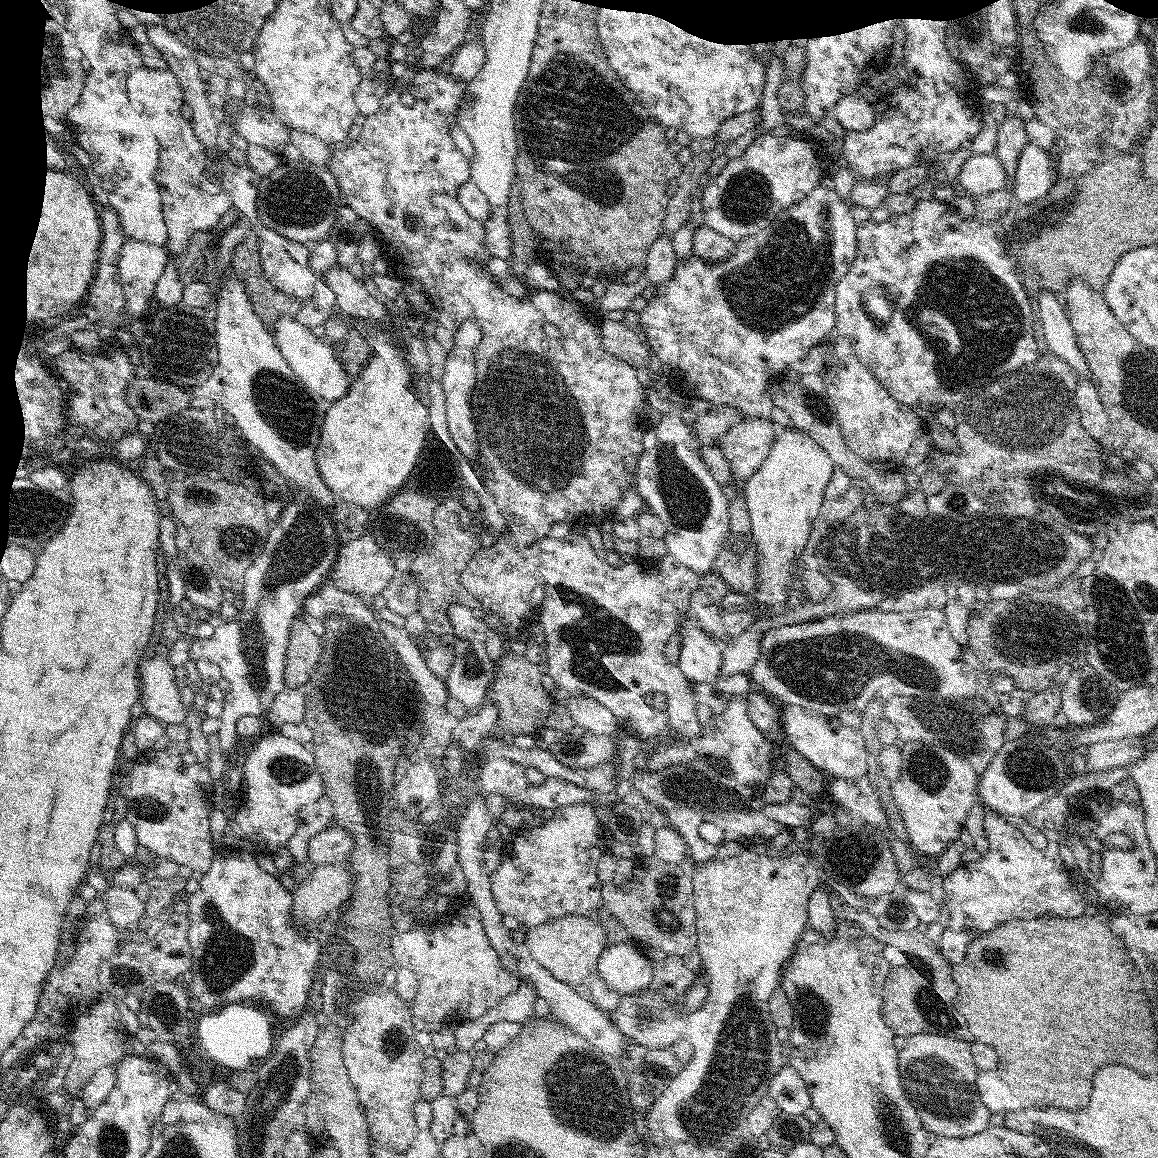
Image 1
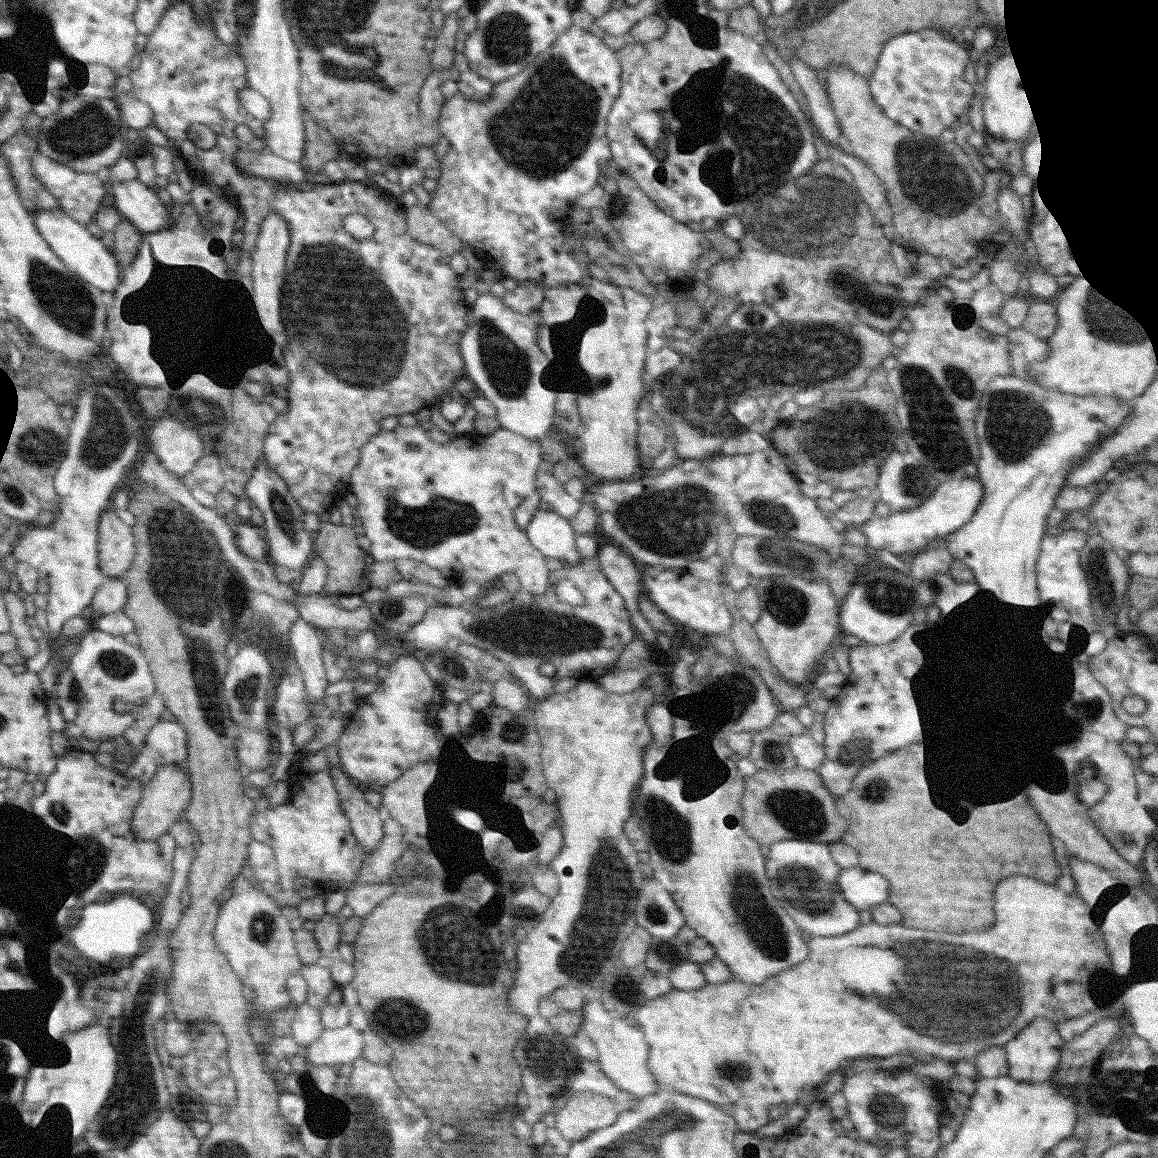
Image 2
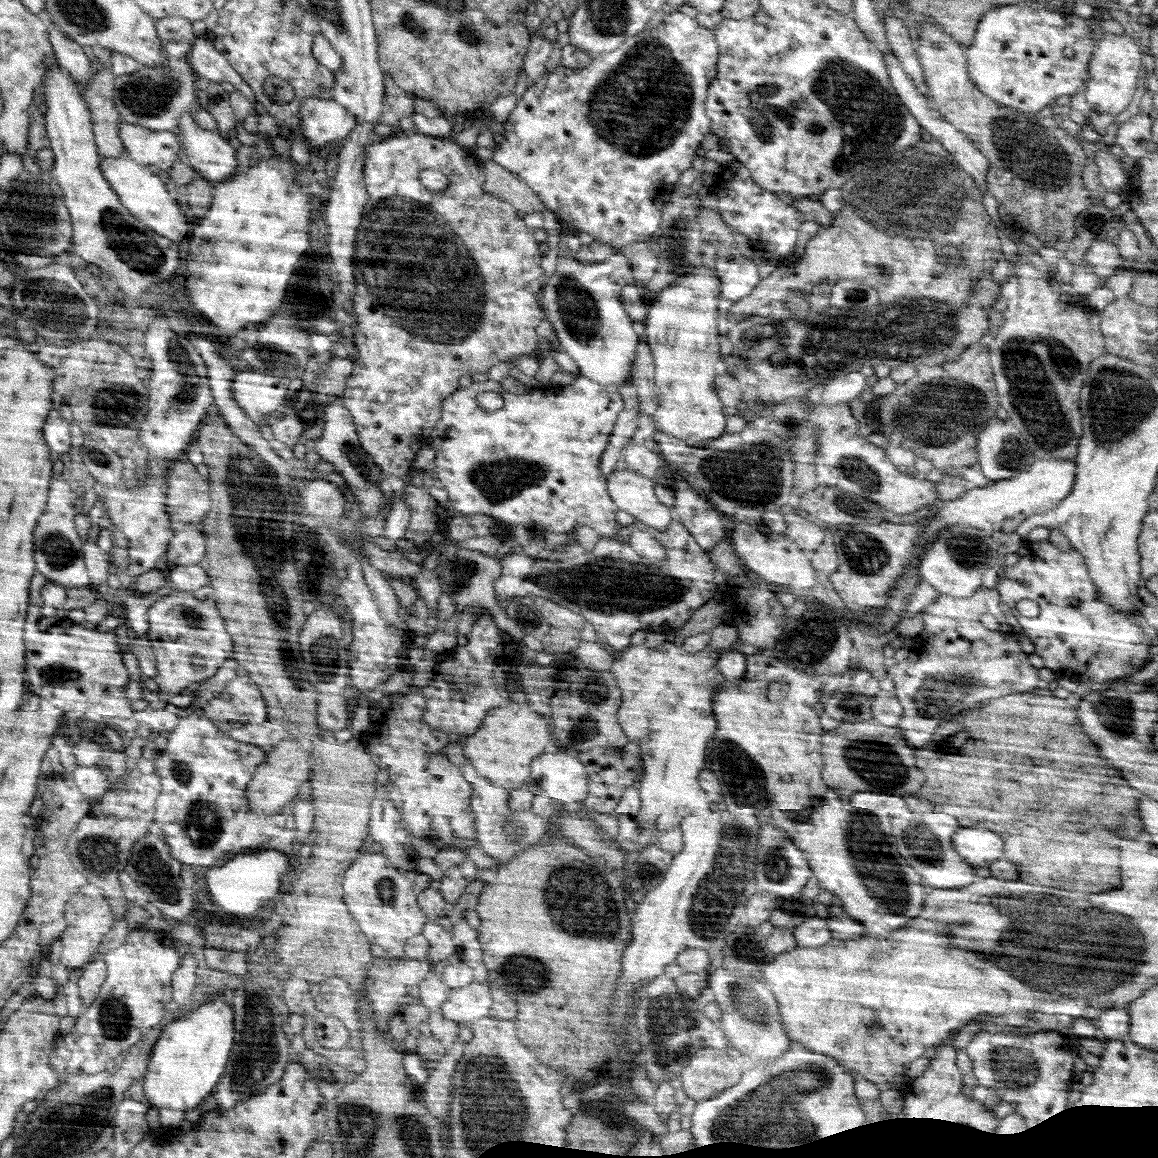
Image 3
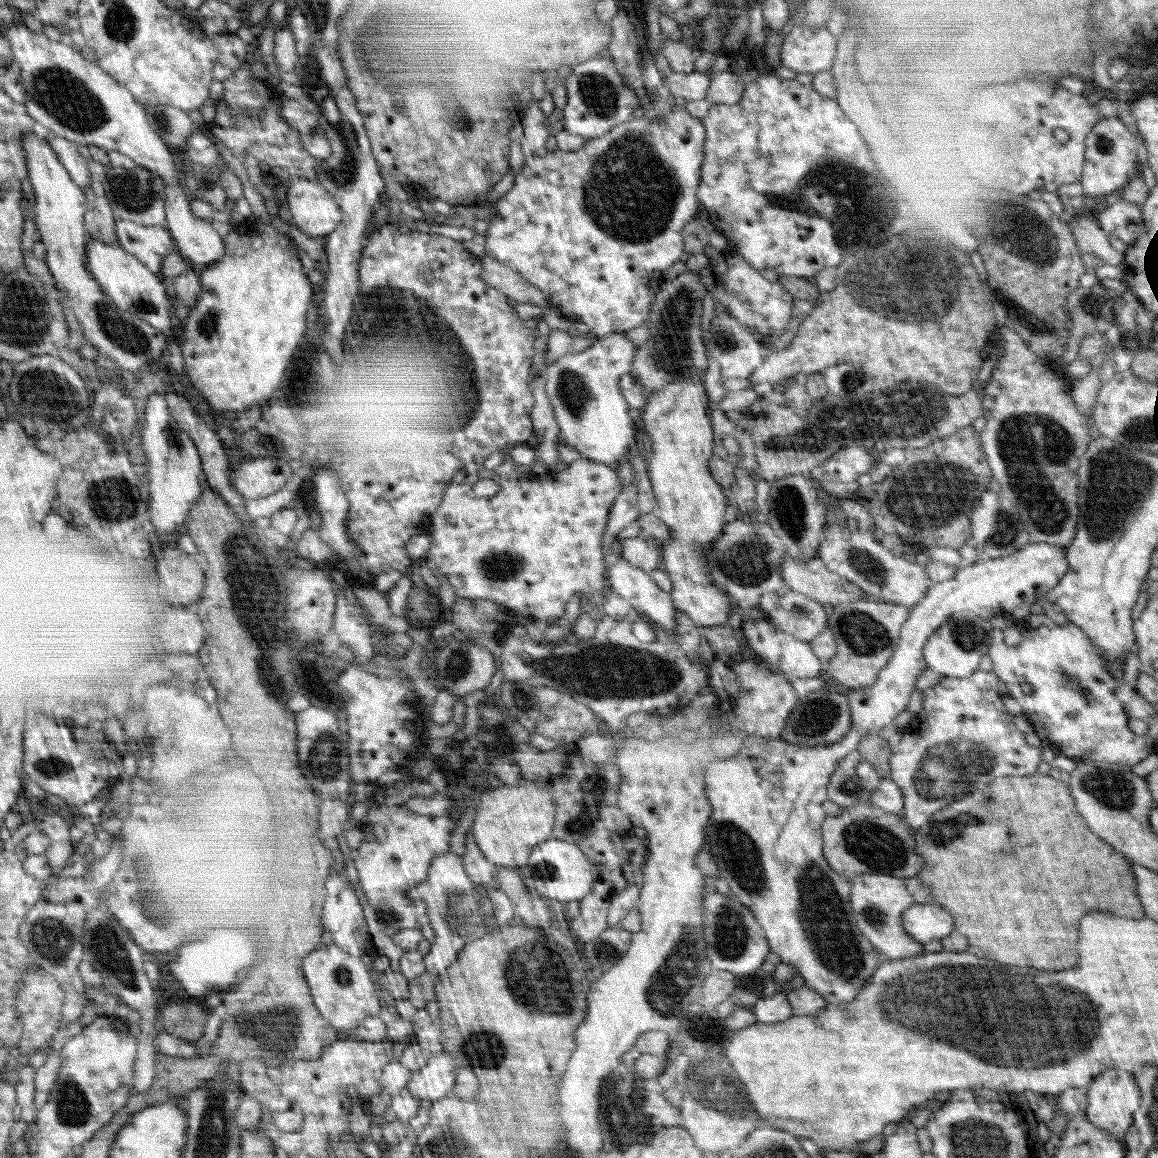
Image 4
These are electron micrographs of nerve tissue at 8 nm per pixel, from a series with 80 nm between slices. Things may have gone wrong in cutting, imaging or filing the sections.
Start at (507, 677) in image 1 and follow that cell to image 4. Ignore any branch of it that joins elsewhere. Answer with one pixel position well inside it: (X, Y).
(424, 610)

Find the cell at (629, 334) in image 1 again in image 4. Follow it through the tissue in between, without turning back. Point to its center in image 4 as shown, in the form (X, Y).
(501, 276)

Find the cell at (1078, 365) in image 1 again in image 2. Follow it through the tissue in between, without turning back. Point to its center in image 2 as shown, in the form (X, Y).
(822, 112)

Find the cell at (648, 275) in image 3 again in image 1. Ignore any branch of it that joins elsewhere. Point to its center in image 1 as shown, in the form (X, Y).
(746, 447)

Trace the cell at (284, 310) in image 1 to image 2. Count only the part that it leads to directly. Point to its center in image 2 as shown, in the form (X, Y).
(15, 152)

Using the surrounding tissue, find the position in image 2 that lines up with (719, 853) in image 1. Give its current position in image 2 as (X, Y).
(557, 689)

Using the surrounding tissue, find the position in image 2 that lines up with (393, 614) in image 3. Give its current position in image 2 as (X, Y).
(316, 661)

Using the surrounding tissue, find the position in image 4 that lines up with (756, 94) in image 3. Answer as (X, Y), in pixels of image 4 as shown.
(748, 178)

